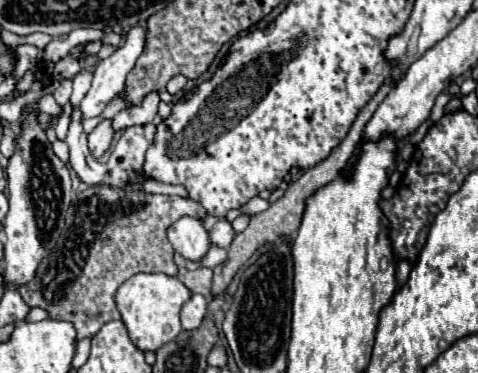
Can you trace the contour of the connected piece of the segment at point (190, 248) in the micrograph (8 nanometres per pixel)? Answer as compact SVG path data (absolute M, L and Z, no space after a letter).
M183 216L173 222L167 228L167 238L173 250L177 250L177 254L181 254L185 260L201 260L211 248L207 230L203 228L201 220L191 216Z

